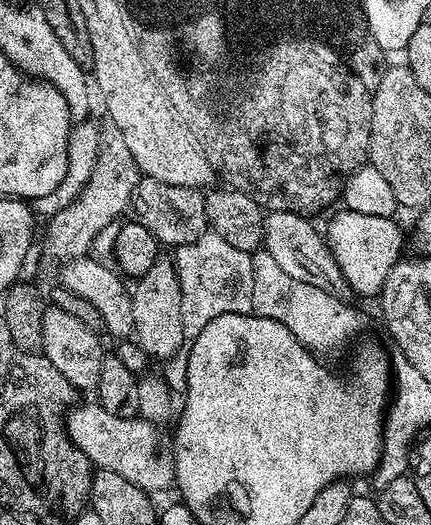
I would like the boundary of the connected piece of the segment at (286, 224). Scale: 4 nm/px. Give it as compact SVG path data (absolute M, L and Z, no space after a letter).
M275 211L268 213L263 219L263 248L280 264L285 274L299 282L307 282L311 286L322 288L327 293L341 296L348 291L341 268L337 266L327 248L322 233L317 232L308 217L291 211Z

